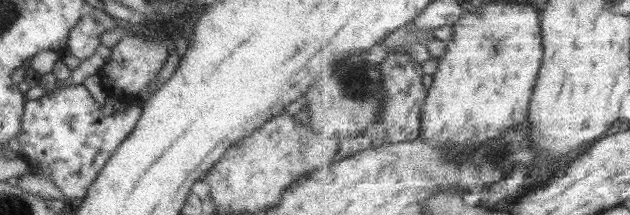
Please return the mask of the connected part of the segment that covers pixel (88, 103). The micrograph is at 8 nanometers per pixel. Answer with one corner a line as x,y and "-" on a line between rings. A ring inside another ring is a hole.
61,58
52,72
58,79
57,87
51,93
25,102
20,132
16,135
17,143
21,145
19,155
36,165
33,172
50,175
67,199
84,199
105,162
133,131
142,114
142,106
131,106
105,116
103,106
93,99
83,84
59,87
59,81
69,79
73,73

